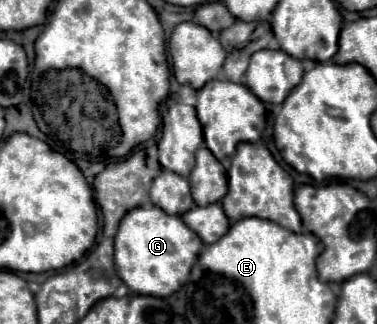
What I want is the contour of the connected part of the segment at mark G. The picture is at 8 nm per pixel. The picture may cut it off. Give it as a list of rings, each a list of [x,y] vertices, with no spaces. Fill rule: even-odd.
[[[158,206],[130,210],[114,238],[114,264],[122,282],[134,294],[166,298],[178,292],[190,278],[190,268],[198,258],[202,240],[180,216],[170,216]]]

